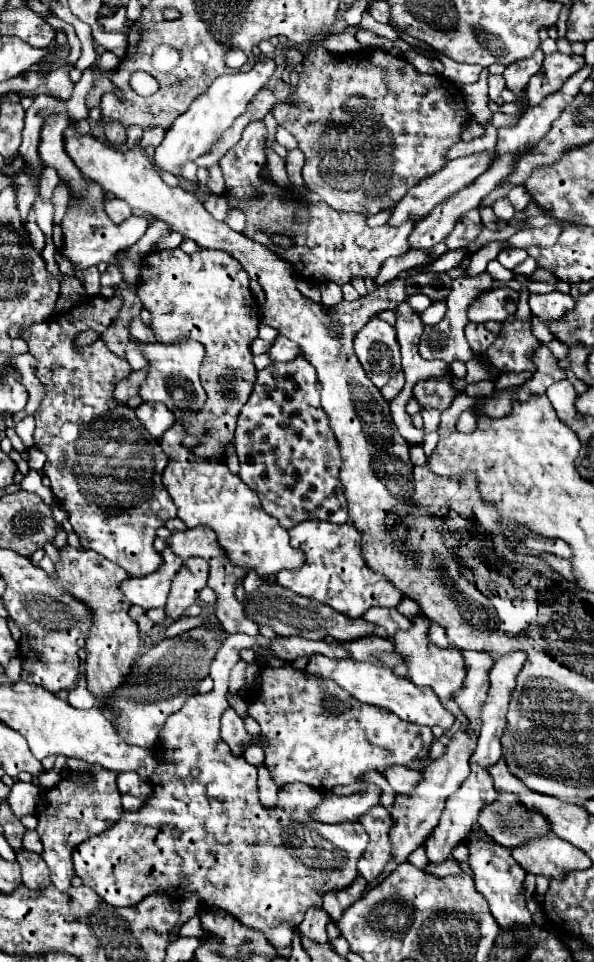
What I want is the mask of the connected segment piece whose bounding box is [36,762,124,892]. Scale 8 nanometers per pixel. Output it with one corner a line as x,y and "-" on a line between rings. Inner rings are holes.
72,762
70,766
72,766
72,772
76,772
76,774
84,774
84,772
88,772
90,774
90,778
92,778
92,782
84,782
84,784
74,784
74,780
60,780
60,784
56,784
54,788
48,788
48,790
44,790
44,792
50,792
50,794
44,794
40,800
38,800
38,804
36,804
36,818
38,818
38,834
40,834
40,840
42,840
42,846
44,846
44,850
42,850
42,858
46,860
46,864
48,864
48,868
50,868
50,880
52,880
52,884
60,890
60,892
66,892
70,886
72,886
72,878
74,878
74,866
72,866
72,850
80,844
80,842
84,842
84,840
88,840
88,838
92,838
92,836
96,836
96,834
100,834
102,830
106,830
106,828
110,828
120,816
122,816
122,800
120,800
120,792
118,792
118,788
116,788
116,776
118,774
106,774
106,770
98,770
96,766
94,768
90,768
90,766
84,766
84,768
78,768
76,766
78,762

